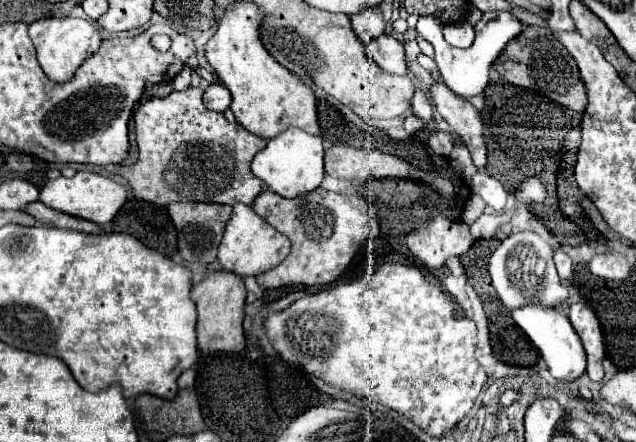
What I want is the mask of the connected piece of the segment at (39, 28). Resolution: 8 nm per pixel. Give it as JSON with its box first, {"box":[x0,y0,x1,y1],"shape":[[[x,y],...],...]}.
{"box":[28,17,102,83],"shape":[[[46,17],[46,19],[38,19],[34,23],[28,25],[28,35],[36,47],[36,55],[38,55],[38,63],[42,67],[42,71],[58,83],[70,81],[76,73],[76,69],[82,65],[84,59],[88,59],[90,55],[94,55],[102,43],[98,31],[94,29],[94,25],[86,19],[78,19],[78,17]]]}

